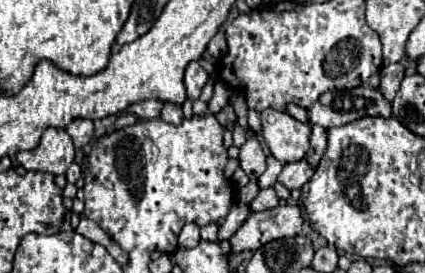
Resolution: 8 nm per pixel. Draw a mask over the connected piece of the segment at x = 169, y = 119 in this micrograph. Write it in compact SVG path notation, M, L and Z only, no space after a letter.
M164 103L164 109L162 109L162 115L160 115L166 123L172 123L172 125L180 125L184 115L182 115L182 107L180 105L174 105L174 103Z

